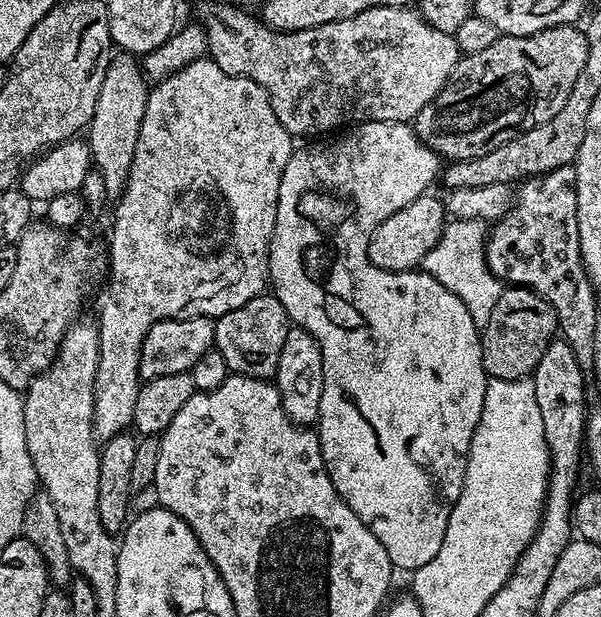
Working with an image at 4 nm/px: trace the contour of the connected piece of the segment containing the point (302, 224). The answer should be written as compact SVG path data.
M371 121L370 123L359 123L350 126L344 132L342 139L333 139L330 143L321 143L325 141L317 141L314 147L298 146L294 150L293 155L287 161L287 169L283 169L283 181L279 181L279 201L277 202L277 216L275 217L275 229L271 237L271 245L269 246L269 283L271 284L272 294L277 296L277 300L283 305L283 309L287 309L290 320L296 326L307 329L315 337L315 341L319 341L319 349L323 353L323 401L319 401L319 417L315 424L317 440L321 443L321 452L325 458L325 468L331 477L331 481L335 485L335 489L339 493L339 497L343 497L352 511L357 514L359 521L363 521L371 529L371 533L375 533L375 537L379 537L379 545L383 545L383 549L387 549L387 557L391 557L394 568L401 567L406 573L418 571L423 565L427 565L427 561L431 561L435 557L435 553L439 553L439 545L443 545L443 537L447 533L447 521L451 517L451 509L455 505L455 501L461 496L461 487L465 483L465 466L467 465L467 457L471 449L471 441L475 429L481 420L483 413L483 397L485 390L489 384L489 379L485 373L485 367L481 364L483 361L483 353L481 352L481 332L479 324L473 318L473 314L467 309L467 305L463 305L463 301L459 301L459 297L455 297L455 293L451 293L451 289L443 289L443 285L439 285L439 281L435 281L435 277L431 277L426 271L414 269L411 271L388 271L387 269L379 269L369 260L369 242L375 233L375 229L379 229L379 225L383 225L383 221L387 221L387 217L391 217L391 213L395 213L399 209L403 209L407 205L411 205L411 201L415 201L418 197L426 194L430 190L429 187L438 178L439 172L442 170L442 160L437 156L430 147L425 147L421 143L421 139L413 130L409 123L392 123L391 121Z

